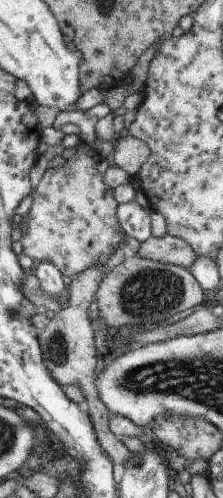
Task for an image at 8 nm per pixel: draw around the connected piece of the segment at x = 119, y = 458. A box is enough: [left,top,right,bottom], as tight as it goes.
[39,265,132,470]

